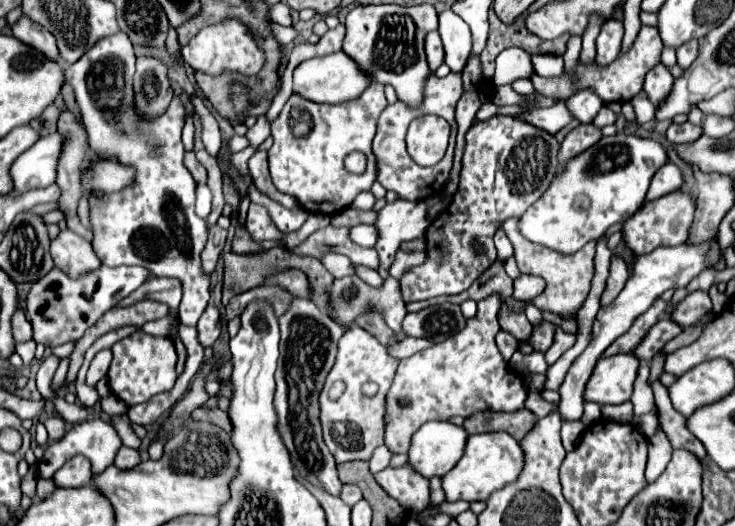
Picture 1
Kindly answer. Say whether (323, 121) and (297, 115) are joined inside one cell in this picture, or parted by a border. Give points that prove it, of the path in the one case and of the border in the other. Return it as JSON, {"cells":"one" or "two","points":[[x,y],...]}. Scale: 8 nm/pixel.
{"cells":"one","points":[[305,106]]}

